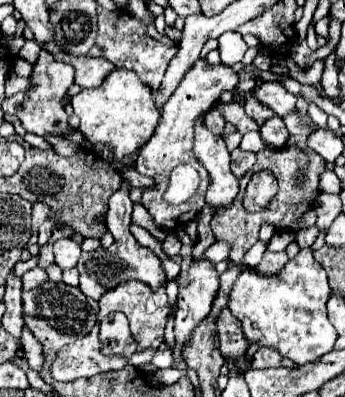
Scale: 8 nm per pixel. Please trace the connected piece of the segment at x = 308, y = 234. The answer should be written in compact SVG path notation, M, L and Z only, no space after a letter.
M315 226L297 232L295 236L297 236L297 244L299 244L299 248L301 248L301 250L303 250L303 248L311 248L311 244L313 244L315 238L317 238L317 234L319 234L319 230L317 230Z

